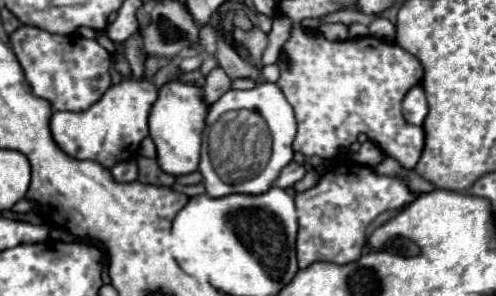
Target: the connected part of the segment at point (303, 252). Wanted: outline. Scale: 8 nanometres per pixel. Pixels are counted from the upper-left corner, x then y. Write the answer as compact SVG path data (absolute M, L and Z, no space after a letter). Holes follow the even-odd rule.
M347 160L347 164L329 166L321 180L307 192L295 196L295 208L301 218L297 234L299 268L313 262L349 264L361 256L367 226L385 210L401 210L417 198L399 178L379 176L369 166ZM349 170L349 172L347 172Z

